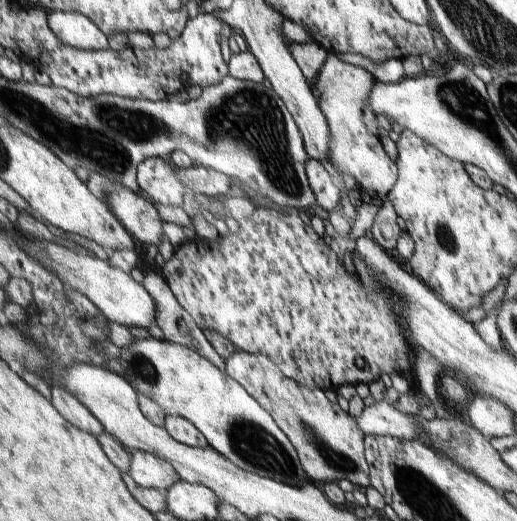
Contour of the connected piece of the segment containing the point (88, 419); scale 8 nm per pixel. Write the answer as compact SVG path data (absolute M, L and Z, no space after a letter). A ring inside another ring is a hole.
M60 386L58 388L50 388L52 390L52 406L56 406L56 410L76 428L92 434L92 436L98 436L104 432L100 420L74 396L70 394L68 390L62 390Z

